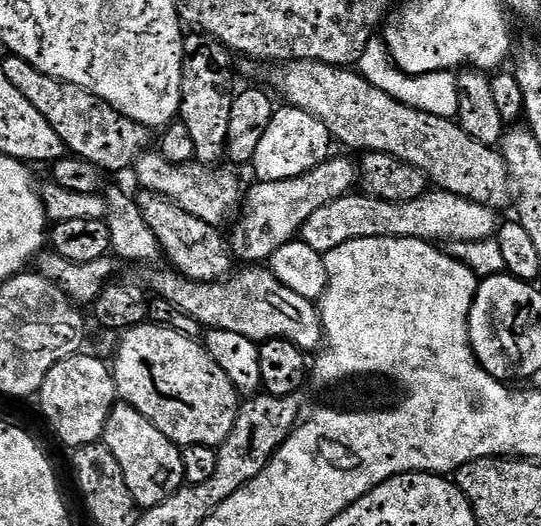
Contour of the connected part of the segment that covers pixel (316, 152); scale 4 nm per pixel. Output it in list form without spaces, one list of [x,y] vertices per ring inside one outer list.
[[[279,107],[258,137],[258,145],[252,157],[258,163],[258,176],[263,180],[287,180],[312,170],[323,159],[322,147],[328,141],[326,127],[299,108]]]

